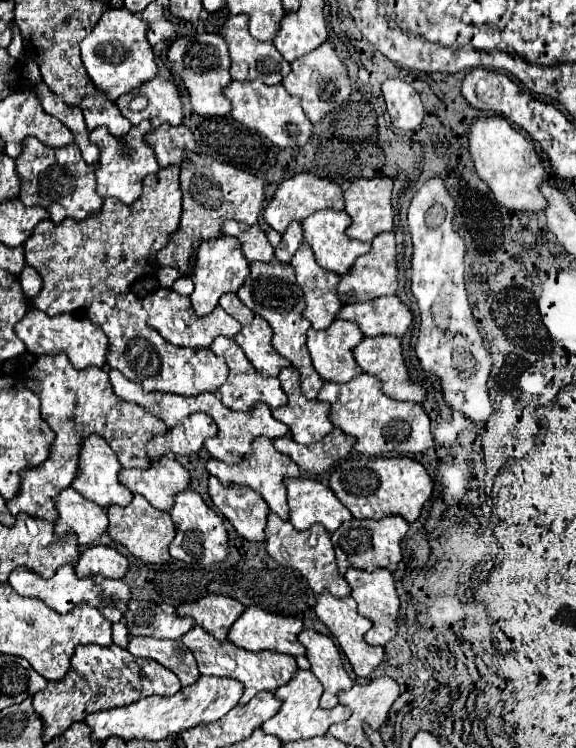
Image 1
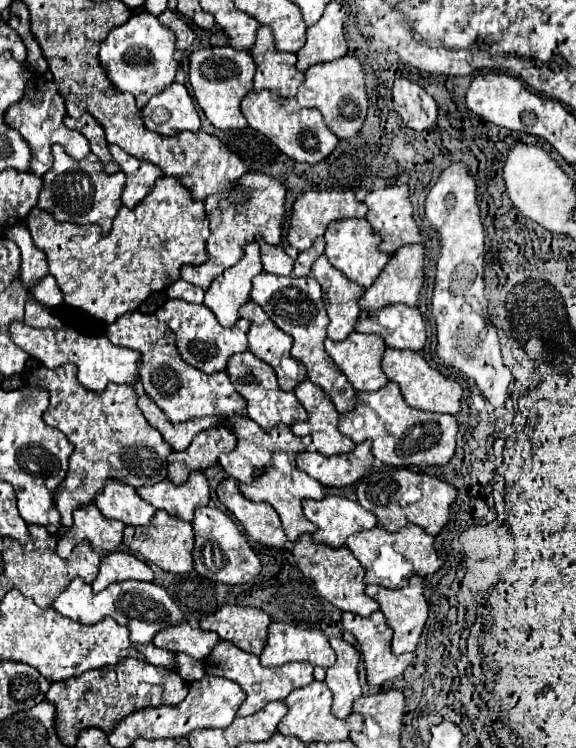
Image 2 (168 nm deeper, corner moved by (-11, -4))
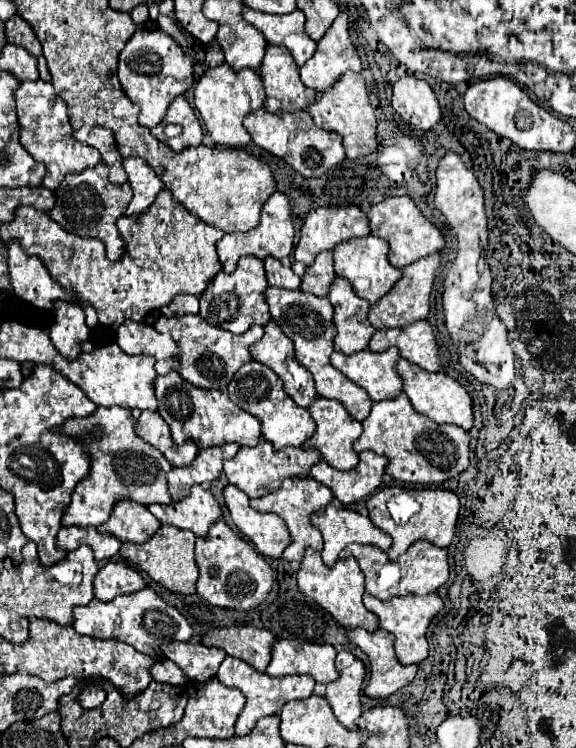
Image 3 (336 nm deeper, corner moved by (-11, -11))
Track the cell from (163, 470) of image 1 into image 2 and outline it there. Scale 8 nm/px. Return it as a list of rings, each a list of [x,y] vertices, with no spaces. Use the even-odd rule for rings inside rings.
[[[194,472],[182,486],[174,486],[170,480],[164,480],[152,486],[142,486],[138,494],[152,506],[186,522],[192,522],[196,508],[210,502],[208,482],[202,472]]]

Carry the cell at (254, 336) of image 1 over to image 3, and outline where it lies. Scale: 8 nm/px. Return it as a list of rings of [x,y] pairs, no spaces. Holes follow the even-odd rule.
[[[274,321],[264,325],[264,337],[250,347],[250,353],[256,361],[276,371],[276,375],[284,381],[284,391],[294,403],[298,403],[298,407],[308,407],[316,399],[312,375],[296,363],[294,343]]]

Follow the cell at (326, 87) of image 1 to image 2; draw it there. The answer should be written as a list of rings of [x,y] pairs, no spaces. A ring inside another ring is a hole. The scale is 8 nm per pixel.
[[[344,56],[340,60],[324,62],[324,64],[308,68],[306,80],[298,88],[296,98],[302,106],[320,110],[324,122],[340,140],[354,138],[360,132],[368,112],[368,96],[364,88],[364,70],[360,60],[356,56]]]

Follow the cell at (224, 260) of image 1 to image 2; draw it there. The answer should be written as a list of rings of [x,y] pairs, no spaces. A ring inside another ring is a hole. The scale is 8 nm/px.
[[[256,242],[246,244],[244,258],[240,258],[232,268],[218,276],[204,296],[204,306],[208,306],[224,328],[232,328],[240,320],[240,306],[250,300],[252,278],[262,272],[260,246]]]

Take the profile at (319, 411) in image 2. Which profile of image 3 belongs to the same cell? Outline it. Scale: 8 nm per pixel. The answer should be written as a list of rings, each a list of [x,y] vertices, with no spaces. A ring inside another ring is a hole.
[[[318,397],[318,399],[308,407],[308,411],[310,411],[312,419],[316,421],[316,431],[314,431],[314,435],[312,435],[302,447],[304,447],[304,449],[306,449],[306,447],[318,449],[318,451],[322,453],[322,459],[324,459],[330,467],[334,467],[334,469],[348,471],[348,469],[356,467],[356,465],[358,465],[358,453],[352,449],[352,443],[354,443],[354,441],[360,437],[360,433],[362,433],[362,431],[360,431],[360,429],[362,429],[360,423],[346,413],[346,409],[344,409],[342,403],[332,401],[332,399],[324,399],[324,397]]]

